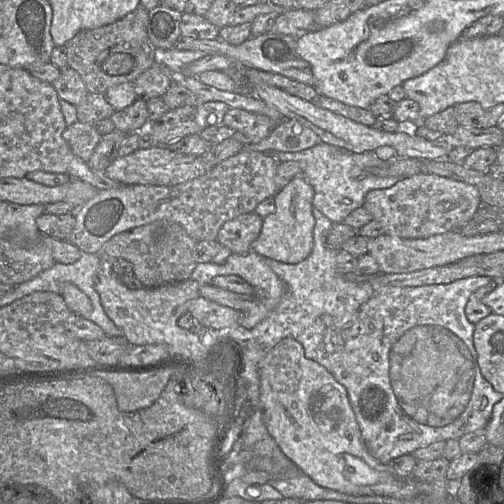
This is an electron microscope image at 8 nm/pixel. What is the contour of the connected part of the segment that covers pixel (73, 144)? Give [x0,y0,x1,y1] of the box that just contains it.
[63,121,102,162]

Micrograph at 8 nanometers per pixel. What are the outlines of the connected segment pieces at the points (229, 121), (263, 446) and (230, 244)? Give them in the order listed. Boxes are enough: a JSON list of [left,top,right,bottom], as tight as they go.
[[223,107,277,144],[238,436,302,485],[217,212,263,254]]

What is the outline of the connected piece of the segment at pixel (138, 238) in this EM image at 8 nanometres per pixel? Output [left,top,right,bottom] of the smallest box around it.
[98,220,197,287]

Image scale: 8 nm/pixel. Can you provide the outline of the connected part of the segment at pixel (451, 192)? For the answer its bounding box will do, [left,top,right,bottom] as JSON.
[363,173,481,239]

